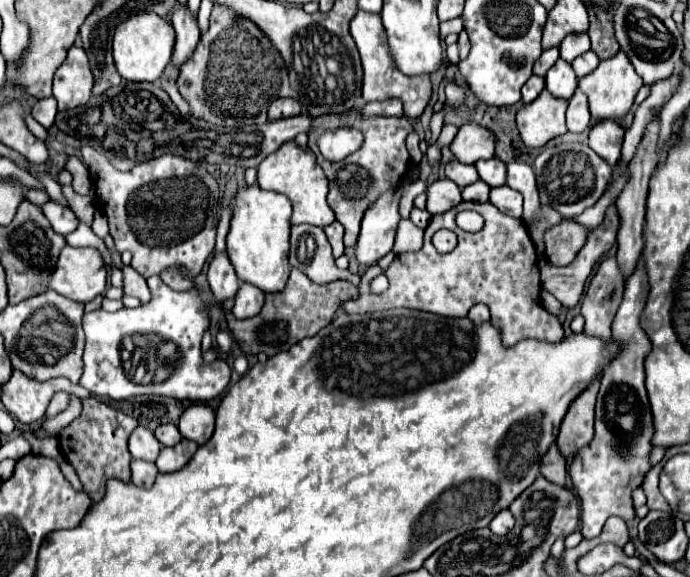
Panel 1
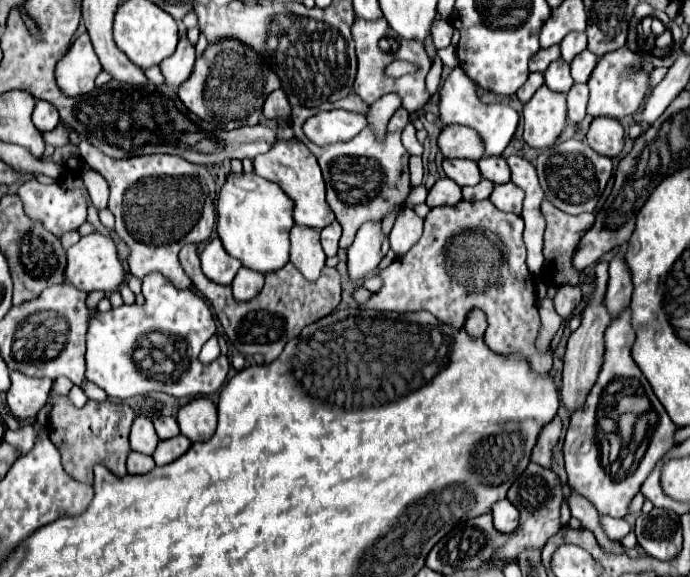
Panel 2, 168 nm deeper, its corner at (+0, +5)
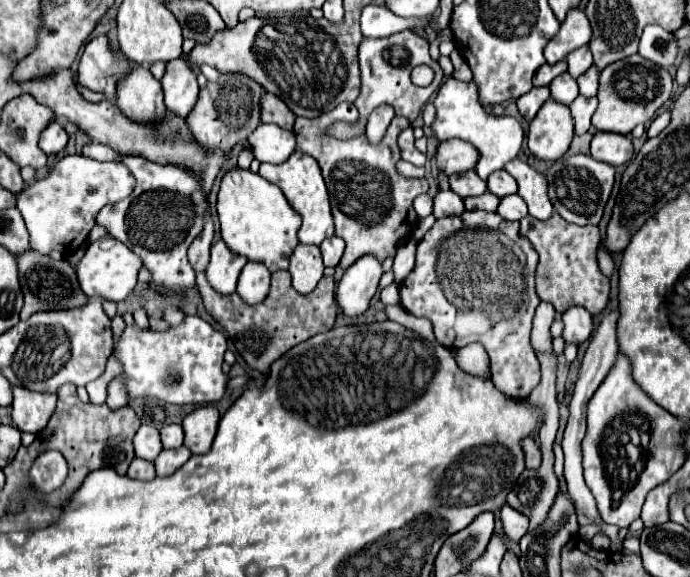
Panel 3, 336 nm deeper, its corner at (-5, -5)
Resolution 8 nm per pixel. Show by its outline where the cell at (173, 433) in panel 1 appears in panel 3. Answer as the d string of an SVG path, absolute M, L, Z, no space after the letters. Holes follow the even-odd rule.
M163 425L161 441L165 449L179 449L183 445L183 427L181 425Z

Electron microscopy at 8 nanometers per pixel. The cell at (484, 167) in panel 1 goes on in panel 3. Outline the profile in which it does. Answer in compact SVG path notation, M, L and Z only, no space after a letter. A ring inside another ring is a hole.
M495 171L487 179L487 189L491 189L497 197L505 197L505 195L517 193L517 183L507 171Z

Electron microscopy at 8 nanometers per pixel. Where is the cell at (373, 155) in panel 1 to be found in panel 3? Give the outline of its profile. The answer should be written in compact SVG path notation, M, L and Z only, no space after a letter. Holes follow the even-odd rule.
M341 103L333 111L315 117L303 119L297 117L293 133L297 137L297 151L303 151L317 159L323 179L327 183L327 191L331 197L331 213L335 219L335 233L345 239L347 247L341 257L341 267L347 269L361 255L375 255L379 261L393 255L399 241L407 237L415 223L417 213L413 211L413 199L421 193L427 193L427 179L407 179L397 171L397 161L401 159L397 147L397 135L409 127L411 123L403 117L395 117L391 121L391 135L387 135L385 143L379 147L371 147L365 137L351 141L335 141L331 137L319 137L319 131L329 127L333 121L355 121L359 117L357 107L353 103Z

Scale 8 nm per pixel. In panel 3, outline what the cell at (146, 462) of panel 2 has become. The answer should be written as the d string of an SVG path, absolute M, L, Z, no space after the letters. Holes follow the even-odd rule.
M133 459L133 463L129 465L127 475L129 475L131 479L149 481L149 479L155 479L155 467L153 467L151 461L145 461L145 459Z

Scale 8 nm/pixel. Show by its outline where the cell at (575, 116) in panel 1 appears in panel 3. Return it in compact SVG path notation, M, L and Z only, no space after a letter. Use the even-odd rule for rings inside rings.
M579 95L571 105L571 115L573 115L573 121L575 121L575 135L583 135L587 133L587 129L591 127L591 117L597 109L597 97L583 97Z

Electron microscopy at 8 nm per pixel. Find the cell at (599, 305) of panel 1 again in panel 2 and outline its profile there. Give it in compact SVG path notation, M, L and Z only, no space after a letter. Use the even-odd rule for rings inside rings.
M598 261L594 267L596 279L594 279L594 293L592 299L588 301L588 307L582 313L582 325L570 335L568 339L568 349L564 355L564 381L562 381L562 403L566 411L578 411L586 395L590 393L590 387L594 385L602 361L604 361L604 331L610 325L610 315L604 307L604 293L606 293L606 283L608 283L608 261Z

